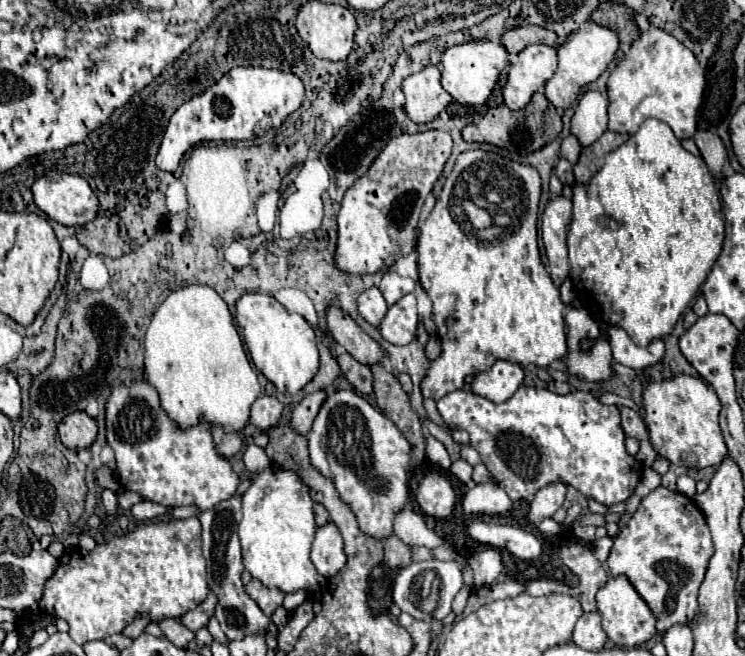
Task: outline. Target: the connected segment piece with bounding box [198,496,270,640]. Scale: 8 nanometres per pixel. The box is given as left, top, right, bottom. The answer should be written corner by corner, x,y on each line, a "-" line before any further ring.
240,496
228,498
214,506
214,510
206,510
198,516
202,524
202,552
208,566
208,588
218,598
216,602
216,618
228,636
228,640
240,640
246,634
266,632
270,618
260,610
260,606
246,594
240,574
244,572
242,556
240,556
240,542
238,542
238,522
240,522

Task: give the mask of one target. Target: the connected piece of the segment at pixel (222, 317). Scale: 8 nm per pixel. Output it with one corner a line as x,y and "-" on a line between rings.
206,285
181,286
158,306
144,342
146,380
158,390
162,408
182,428
204,420
238,432
250,420
250,406
260,384
244,354
224,300

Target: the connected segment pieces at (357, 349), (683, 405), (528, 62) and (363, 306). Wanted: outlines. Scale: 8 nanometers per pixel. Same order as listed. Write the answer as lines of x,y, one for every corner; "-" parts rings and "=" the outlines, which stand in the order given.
338,306
326,308
326,324
332,338
358,362
372,366
384,358
384,350
=
678,374
660,382
648,382
642,392
644,422
652,448
676,466
708,468
726,458
726,444
718,426
720,400
712,386
690,374
=
530,44
518,52
516,60
510,62
508,80
502,86
504,104
510,110
524,108
532,94
546,84
556,70
556,50
546,44
=
376,286
360,294
360,298
358,298
358,312
362,314
362,318
368,324
378,326
382,322
382,318
386,316
386,310
388,310
388,304
386,304
382,292

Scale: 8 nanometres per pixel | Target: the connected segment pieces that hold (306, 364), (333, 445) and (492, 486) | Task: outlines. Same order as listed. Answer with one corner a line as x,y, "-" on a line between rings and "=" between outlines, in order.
246,292
236,300
236,320
254,366
276,386
278,392
296,394
318,372
316,332
296,312
288,312
274,296
264,292
=
354,390
328,394
308,432
310,460
330,478
342,498
352,506
362,532
374,538
392,536
392,518
406,506
410,444
396,424
372,408
=
496,482
476,484
466,492
462,500
466,514
504,514
506,510
510,510
510,506
512,500

